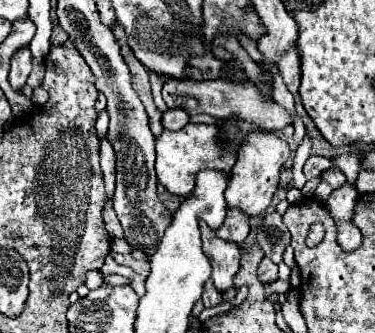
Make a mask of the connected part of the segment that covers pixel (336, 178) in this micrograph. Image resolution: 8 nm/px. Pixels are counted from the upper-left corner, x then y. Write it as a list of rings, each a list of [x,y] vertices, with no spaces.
[[[331,169],[331,171],[327,171],[327,173],[323,173],[321,175],[321,179],[323,181],[329,183],[333,189],[339,189],[341,185],[345,185],[345,175],[339,171],[339,169]]]

